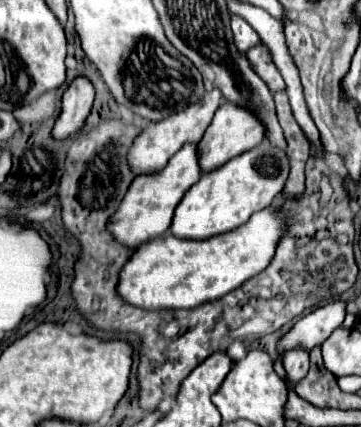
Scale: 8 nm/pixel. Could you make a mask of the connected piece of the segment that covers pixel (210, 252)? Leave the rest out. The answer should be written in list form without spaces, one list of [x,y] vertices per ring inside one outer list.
[[[271,204],[255,212],[247,224],[207,240],[183,240],[175,236],[155,238],[139,246],[133,258],[123,266],[119,294],[133,306],[145,306],[147,310],[195,308],[225,296],[263,272],[271,264],[285,234],[287,214],[283,206]]]

